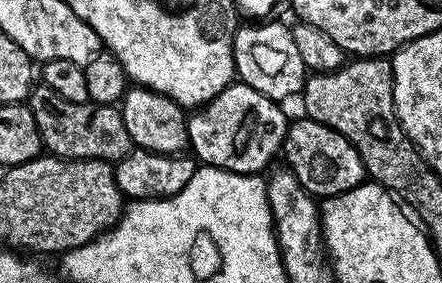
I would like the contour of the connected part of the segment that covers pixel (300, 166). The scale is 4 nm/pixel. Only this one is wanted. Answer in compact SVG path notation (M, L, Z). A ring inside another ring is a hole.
M306 116L300 122L292 121L287 127L281 147L282 157L287 157L290 173L303 185L308 194L319 200L332 198L335 194L344 194L346 190L364 181L363 161L357 148L341 132L329 128Z

